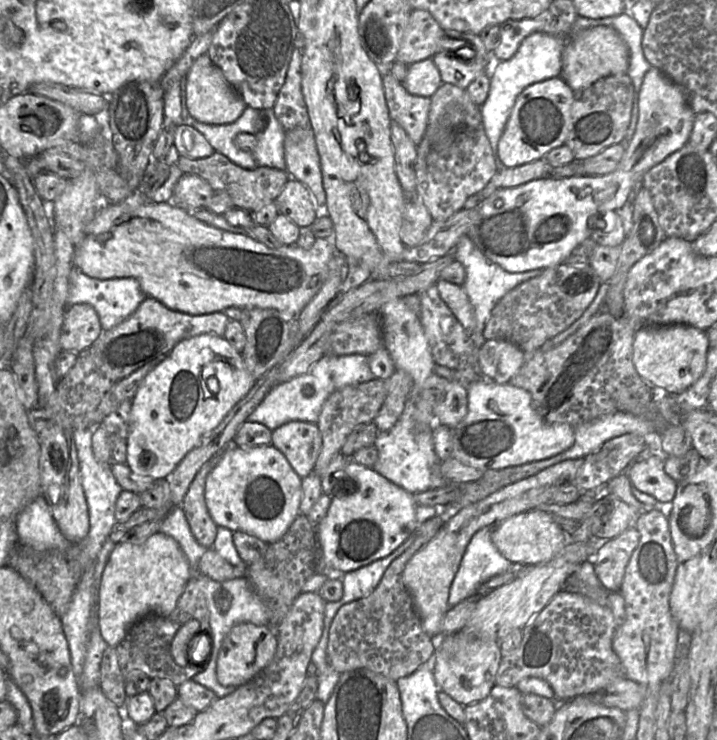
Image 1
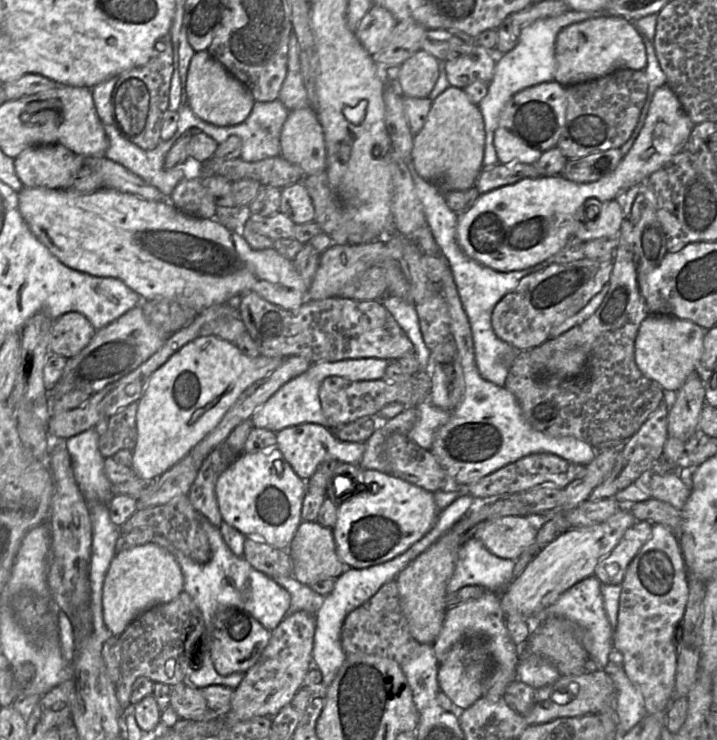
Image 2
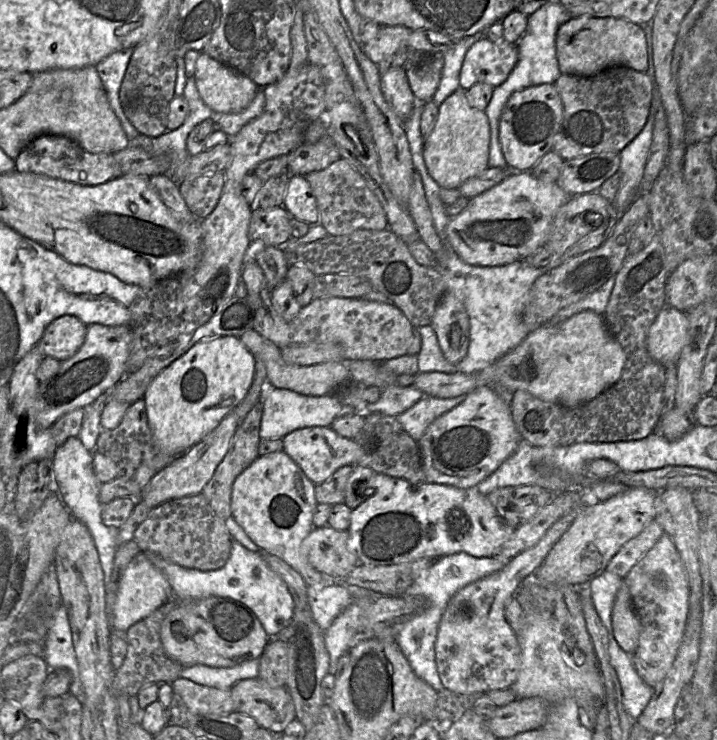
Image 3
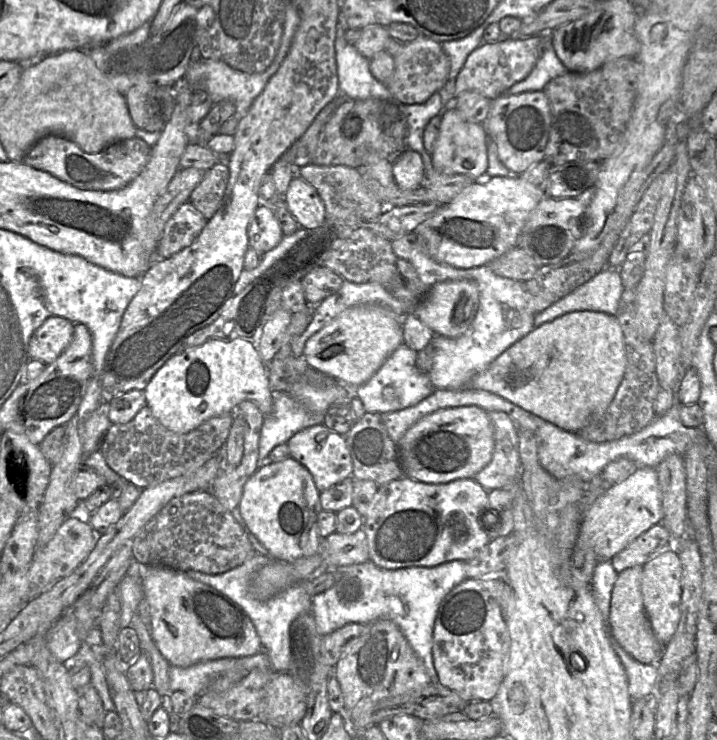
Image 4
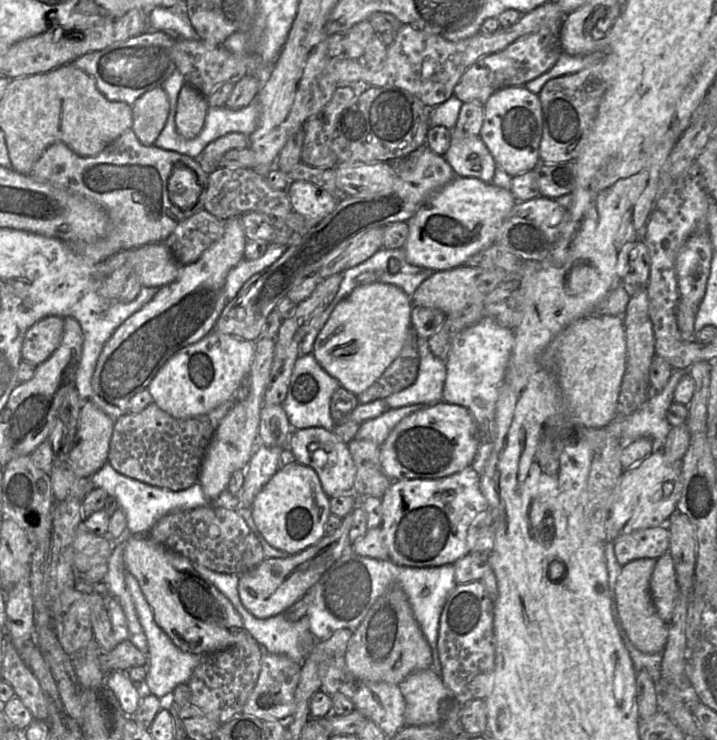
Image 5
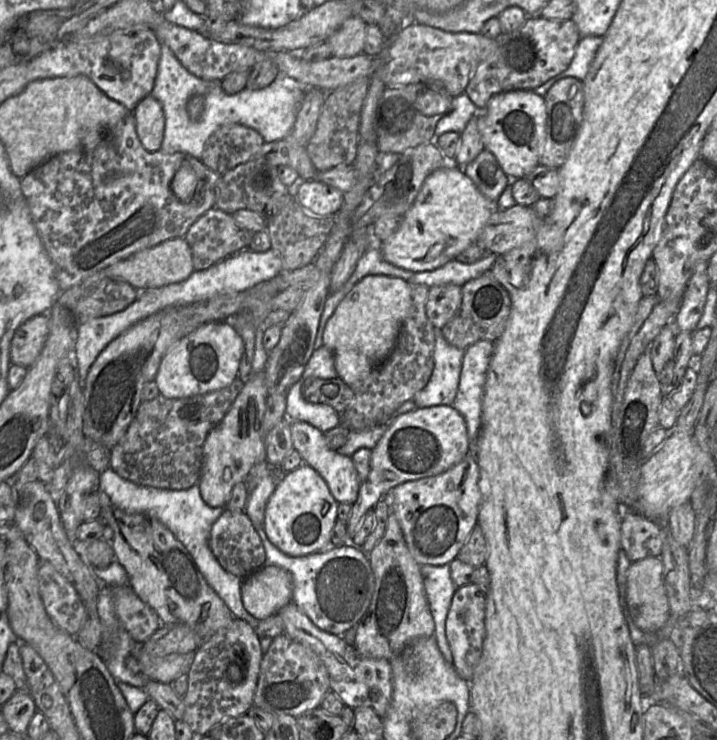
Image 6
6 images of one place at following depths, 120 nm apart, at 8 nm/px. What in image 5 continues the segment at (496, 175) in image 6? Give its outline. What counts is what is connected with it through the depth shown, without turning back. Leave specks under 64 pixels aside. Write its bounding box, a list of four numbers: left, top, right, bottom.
[443,130,497,183]

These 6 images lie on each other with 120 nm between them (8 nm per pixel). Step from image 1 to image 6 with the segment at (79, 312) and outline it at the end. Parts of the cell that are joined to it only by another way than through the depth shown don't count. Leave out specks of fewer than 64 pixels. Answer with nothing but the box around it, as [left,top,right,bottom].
[10,315,49,367]

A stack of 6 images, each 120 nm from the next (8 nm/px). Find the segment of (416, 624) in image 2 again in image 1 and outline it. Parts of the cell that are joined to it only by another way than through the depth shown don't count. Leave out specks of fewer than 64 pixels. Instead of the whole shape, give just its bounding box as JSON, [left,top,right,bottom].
[403,458,583,639]

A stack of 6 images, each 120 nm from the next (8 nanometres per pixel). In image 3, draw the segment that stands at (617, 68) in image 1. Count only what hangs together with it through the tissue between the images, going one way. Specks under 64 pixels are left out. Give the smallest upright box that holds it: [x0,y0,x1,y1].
[556,16,653,76]

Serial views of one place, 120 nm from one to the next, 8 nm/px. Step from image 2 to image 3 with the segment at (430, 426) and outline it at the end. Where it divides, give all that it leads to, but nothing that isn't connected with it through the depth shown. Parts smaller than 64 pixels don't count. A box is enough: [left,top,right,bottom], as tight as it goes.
[396,395,465,443]

